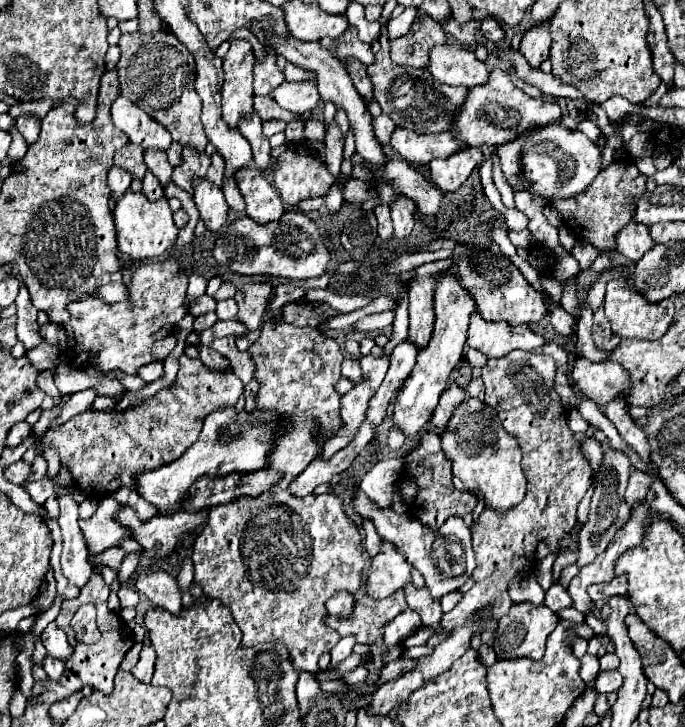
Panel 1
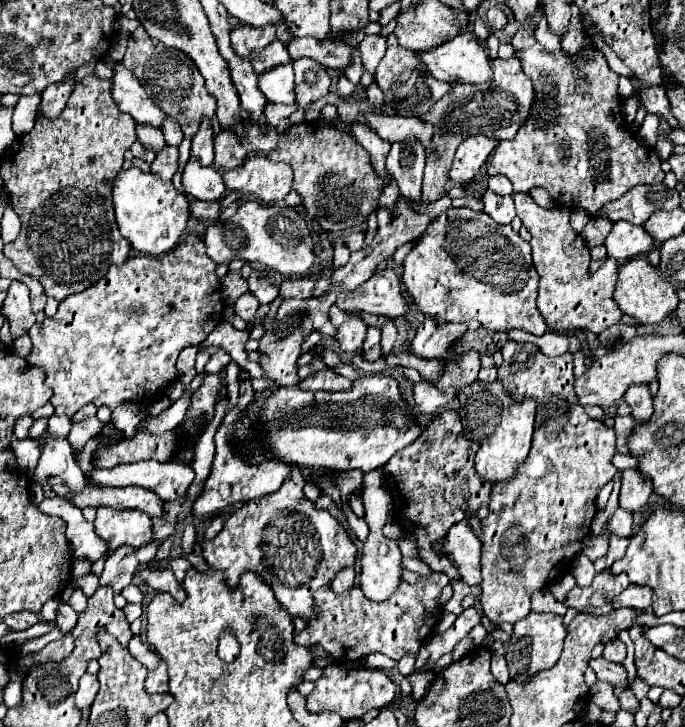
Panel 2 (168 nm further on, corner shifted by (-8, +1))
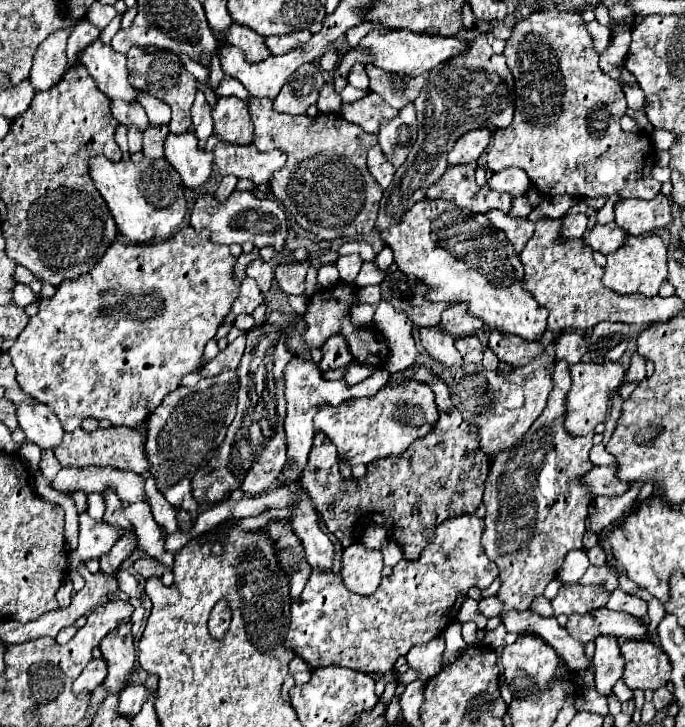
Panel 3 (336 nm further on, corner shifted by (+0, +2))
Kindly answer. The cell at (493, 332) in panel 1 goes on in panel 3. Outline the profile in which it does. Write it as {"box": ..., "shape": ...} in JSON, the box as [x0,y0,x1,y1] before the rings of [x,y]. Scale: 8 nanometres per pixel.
{"box":[553,330,587,364],"shape":[[[565,330],[553,340],[553,352],[555,352],[555,360],[565,358],[569,364],[577,364],[581,356],[587,352],[587,346],[581,334],[573,330]]]}

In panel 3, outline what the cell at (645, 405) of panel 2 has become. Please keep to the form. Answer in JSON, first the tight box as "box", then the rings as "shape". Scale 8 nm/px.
{"box":[623,354,645,386],"shape":[[[633,354],[631,366],[629,366],[625,380],[623,380],[623,386],[625,384],[639,384],[643,380],[645,380],[645,358],[639,356],[639,354]]]}

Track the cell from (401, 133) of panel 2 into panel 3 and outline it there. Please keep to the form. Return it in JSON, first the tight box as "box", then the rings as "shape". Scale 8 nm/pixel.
{"box":[341,92,397,134],"shape":[[[371,92],[369,96],[353,102],[353,104],[347,104],[341,108],[341,114],[343,118],[347,118],[349,122],[355,122],[359,124],[365,132],[369,134],[377,134],[379,132],[379,126],[385,120],[391,120],[397,116],[397,110],[387,106],[387,102],[383,102],[375,92]]]}

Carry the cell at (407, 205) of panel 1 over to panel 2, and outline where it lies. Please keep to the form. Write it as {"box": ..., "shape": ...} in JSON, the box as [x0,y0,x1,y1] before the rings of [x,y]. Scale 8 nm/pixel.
{"box":[387,143,425,201],"shape":[[[393,143],[387,157],[387,171],[393,173],[401,193],[417,201],[421,197],[421,179],[425,169],[425,151],[421,143]]]}

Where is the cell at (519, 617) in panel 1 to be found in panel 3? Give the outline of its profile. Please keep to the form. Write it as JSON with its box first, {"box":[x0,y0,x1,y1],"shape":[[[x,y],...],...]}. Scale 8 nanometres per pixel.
{"box":[501,634,559,700],"shape":[[[519,634],[515,644],[503,648],[501,664],[503,664],[503,678],[513,696],[523,700],[533,700],[545,690],[545,686],[553,678],[555,668],[559,664],[559,656],[555,650],[551,650],[551,646],[547,646],[547,642],[543,642],[543,638],[535,634]]]}

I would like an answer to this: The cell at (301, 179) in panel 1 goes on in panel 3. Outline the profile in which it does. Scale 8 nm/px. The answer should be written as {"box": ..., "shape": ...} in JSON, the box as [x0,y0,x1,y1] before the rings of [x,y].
{"box":[249,98,383,240],"shape":[[[251,98],[249,114],[255,124],[253,144],[257,146],[257,150],[259,152],[283,150],[287,154],[287,164],[275,172],[271,180],[271,190],[275,198],[285,206],[285,210],[291,212],[291,216],[297,220],[301,228],[325,240],[333,240],[339,236],[359,238],[373,230],[379,200],[383,196],[383,188],[375,182],[375,178],[371,178],[367,164],[365,164],[365,154],[367,154],[367,148],[377,142],[377,136],[371,136],[363,128],[347,122],[341,114],[317,114],[315,118],[309,118],[305,114],[301,116],[279,114],[273,110],[271,100],[267,98],[263,100]]]}

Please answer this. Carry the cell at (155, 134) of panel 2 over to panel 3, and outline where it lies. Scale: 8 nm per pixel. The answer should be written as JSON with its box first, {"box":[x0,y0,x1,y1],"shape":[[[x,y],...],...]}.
{"box":[111,102,149,132],"shape":[[[113,102],[111,104],[111,112],[113,112],[113,118],[119,124],[127,126],[127,128],[135,126],[141,132],[145,132],[149,128],[147,114],[145,114],[145,110],[141,108],[139,102],[131,102],[131,104],[129,102]]]}

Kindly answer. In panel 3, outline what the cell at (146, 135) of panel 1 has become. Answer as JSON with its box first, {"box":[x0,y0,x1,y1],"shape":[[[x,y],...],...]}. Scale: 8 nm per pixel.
{"box":[79,40,137,102],"shape":[[[95,40],[87,50],[83,50],[79,62],[87,68],[91,78],[97,82],[97,88],[109,100],[137,102],[137,90],[129,84],[125,54],[117,54],[109,44]]]}

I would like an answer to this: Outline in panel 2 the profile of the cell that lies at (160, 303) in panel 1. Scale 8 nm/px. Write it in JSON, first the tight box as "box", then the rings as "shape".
{"box":[25,235,223,417],"shape":[[[187,235],[173,251],[169,251],[167,255],[159,255],[159,259],[151,259],[151,255],[137,255],[137,257],[129,257],[127,263],[123,263],[123,265],[111,265],[103,279],[99,279],[97,283],[87,287],[83,293],[69,295],[67,299],[63,299],[59,303],[59,309],[53,317],[45,317],[43,323],[35,323],[29,329],[29,337],[33,341],[33,347],[25,359],[27,359],[27,367],[43,367],[45,369],[45,383],[47,383],[47,387],[53,389],[51,403],[55,407],[55,415],[73,417],[81,407],[85,407],[89,403],[93,403],[95,407],[107,405],[109,409],[115,409],[121,403],[143,403],[143,405],[153,403],[159,397],[159,393],[163,393],[163,389],[169,387],[177,379],[175,363],[177,363],[179,353],[185,347],[201,345],[207,339],[207,335],[223,321],[221,279],[215,275],[215,267],[217,267],[217,263],[213,263],[213,259],[209,259],[205,253],[205,243],[197,235]]]}

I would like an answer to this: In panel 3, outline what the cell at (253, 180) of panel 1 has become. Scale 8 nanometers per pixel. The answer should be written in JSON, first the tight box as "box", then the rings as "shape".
{"box":[205,136,287,186],"shape":[[[215,136],[205,144],[205,150],[213,152],[215,170],[221,176],[235,176],[235,178],[249,178],[255,186],[271,182],[273,174],[285,164],[287,156],[281,150],[273,152],[259,152],[255,144],[249,146],[235,146],[219,142]]]}

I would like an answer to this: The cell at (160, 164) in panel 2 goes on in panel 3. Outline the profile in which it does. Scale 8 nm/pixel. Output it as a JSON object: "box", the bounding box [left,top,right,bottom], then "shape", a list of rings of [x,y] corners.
{"box":[143,126,169,160],"shape":[[[149,126],[147,134],[143,134],[143,154],[149,160],[157,160],[165,156],[165,140],[169,134],[169,126]]]}

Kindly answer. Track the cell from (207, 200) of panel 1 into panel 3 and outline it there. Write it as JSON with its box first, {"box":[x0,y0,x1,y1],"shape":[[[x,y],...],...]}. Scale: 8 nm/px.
{"box":[165,134,213,188],"shape":[[[169,134],[165,160],[179,172],[187,188],[201,188],[213,176],[213,154],[199,150],[195,134]]]}

